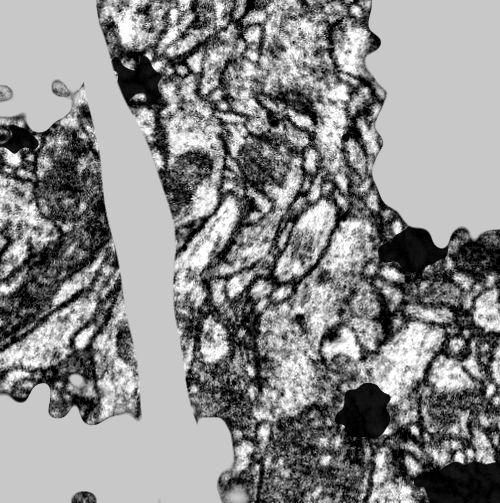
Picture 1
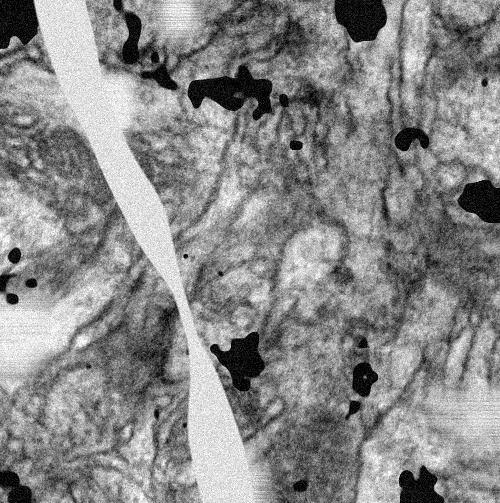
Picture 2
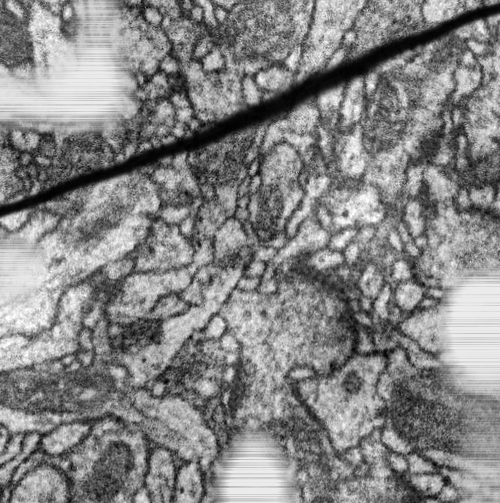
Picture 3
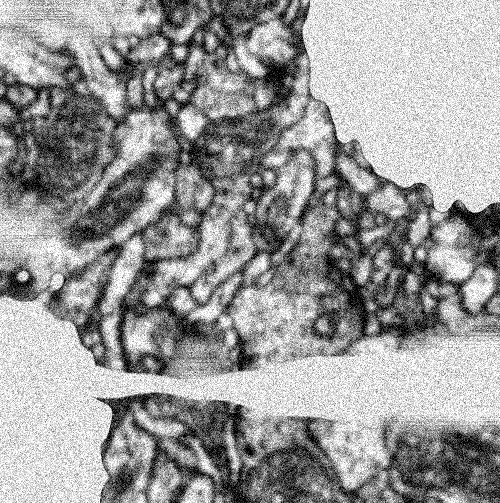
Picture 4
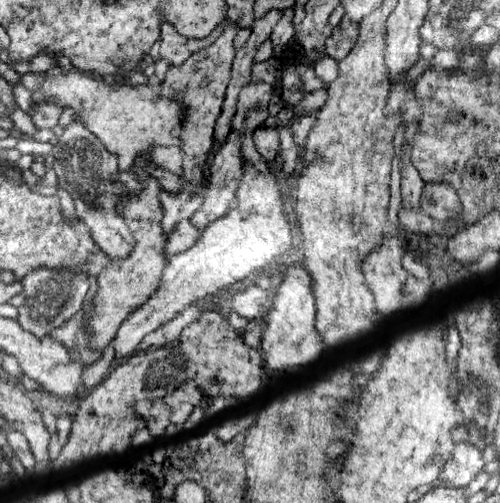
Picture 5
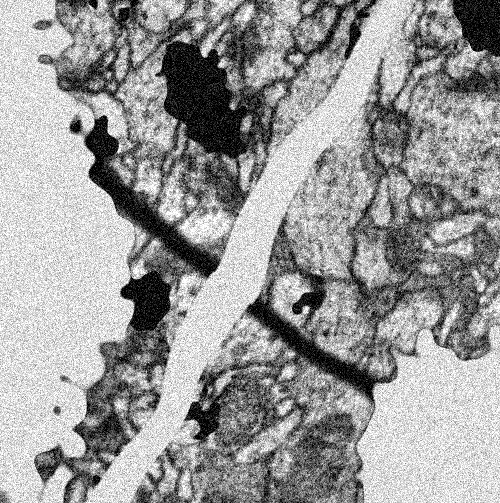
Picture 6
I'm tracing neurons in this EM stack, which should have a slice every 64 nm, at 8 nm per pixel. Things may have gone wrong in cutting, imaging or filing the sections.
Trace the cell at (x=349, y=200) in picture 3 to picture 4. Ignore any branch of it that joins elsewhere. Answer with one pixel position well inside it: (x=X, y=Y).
(x=393, y=205)

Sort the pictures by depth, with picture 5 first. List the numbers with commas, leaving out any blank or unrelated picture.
5, 6, 2, 1, 4, 3

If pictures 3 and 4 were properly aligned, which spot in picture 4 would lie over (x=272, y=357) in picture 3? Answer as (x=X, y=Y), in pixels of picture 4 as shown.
(x=277, y=349)

